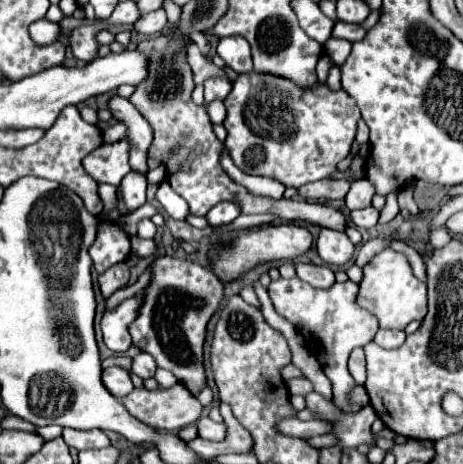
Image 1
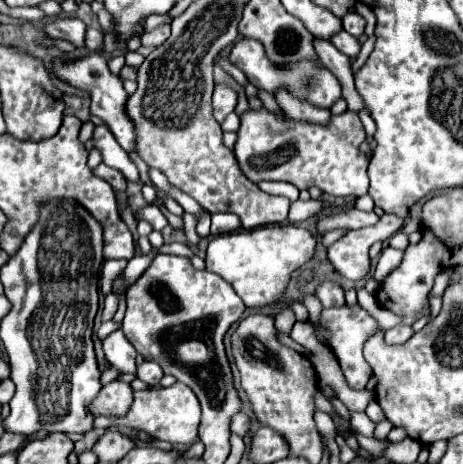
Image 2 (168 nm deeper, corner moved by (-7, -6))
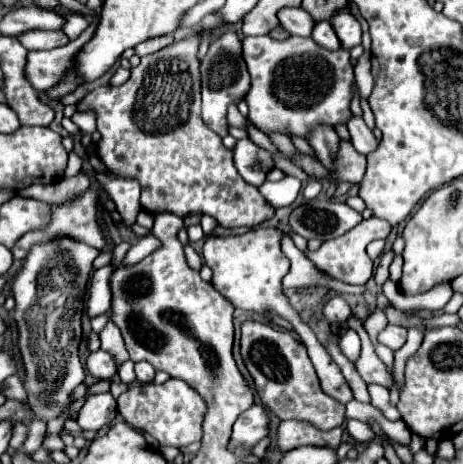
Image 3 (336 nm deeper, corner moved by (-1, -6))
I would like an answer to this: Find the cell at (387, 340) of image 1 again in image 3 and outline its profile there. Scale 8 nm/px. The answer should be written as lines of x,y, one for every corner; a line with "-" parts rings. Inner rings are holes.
388,324
380,334
378,334
378,344
384,344
388,346
392,352
400,350
406,342
406,328
402,326
394,326
394,324

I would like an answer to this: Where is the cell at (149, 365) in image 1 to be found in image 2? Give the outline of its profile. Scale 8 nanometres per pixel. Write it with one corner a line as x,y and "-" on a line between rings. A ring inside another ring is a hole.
142,362
142,364
138,366
138,370
136,370
136,376
138,376
142,382
150,384
150,386
158,386
158,382
160,382
160,378
162,378
162,368
160,368
156,362

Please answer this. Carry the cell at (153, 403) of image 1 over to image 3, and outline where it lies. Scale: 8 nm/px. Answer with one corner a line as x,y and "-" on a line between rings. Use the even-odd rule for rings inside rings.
170,378
164,384
132,384
124,394
118,398
118,412
120,416
132,424
136,430
148,432
154,436
162,446
188,446
202,438
202,420
206,414
206,404
202,396
190,388
186,382

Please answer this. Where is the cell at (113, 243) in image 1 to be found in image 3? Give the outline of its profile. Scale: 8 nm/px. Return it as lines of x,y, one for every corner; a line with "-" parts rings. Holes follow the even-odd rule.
112,266
94,270
94,274
90,278
88,298
86,298
88,318
96,318
100,314
110,312
110,274
112,274

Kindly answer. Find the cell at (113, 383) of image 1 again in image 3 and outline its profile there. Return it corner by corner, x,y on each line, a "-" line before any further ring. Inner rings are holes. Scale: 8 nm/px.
110,392
94,394
86,400
82,410
76,416
76,422
82,430
100,430
106,424
112,424
116,418
116,400

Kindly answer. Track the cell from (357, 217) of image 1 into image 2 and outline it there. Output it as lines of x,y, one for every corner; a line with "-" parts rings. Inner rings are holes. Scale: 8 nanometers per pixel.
348,210
336,216
326,216
318,220
318,230
320,232
328,232
334,228
348,228
348,230
356,230
356,228
366,228
376,224
380,218
376,212
362,212
362,210

